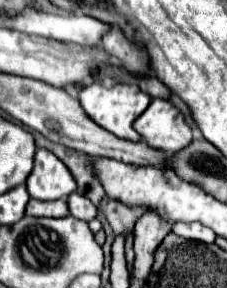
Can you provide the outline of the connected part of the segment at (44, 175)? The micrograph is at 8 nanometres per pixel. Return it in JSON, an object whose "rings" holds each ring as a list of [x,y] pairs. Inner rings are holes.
{"rings":[[[37,149],[35,167],[27,177],[27,191],[39,201],[67,199],[75,191],[75,179],[51,151]]]}

